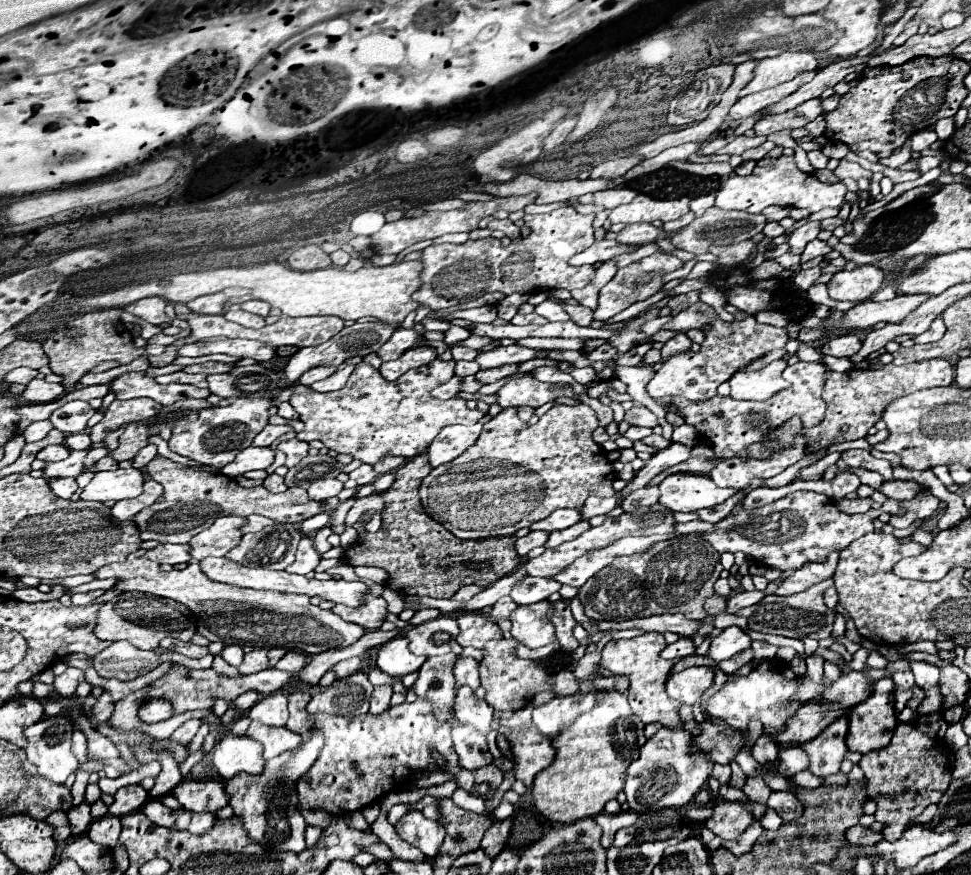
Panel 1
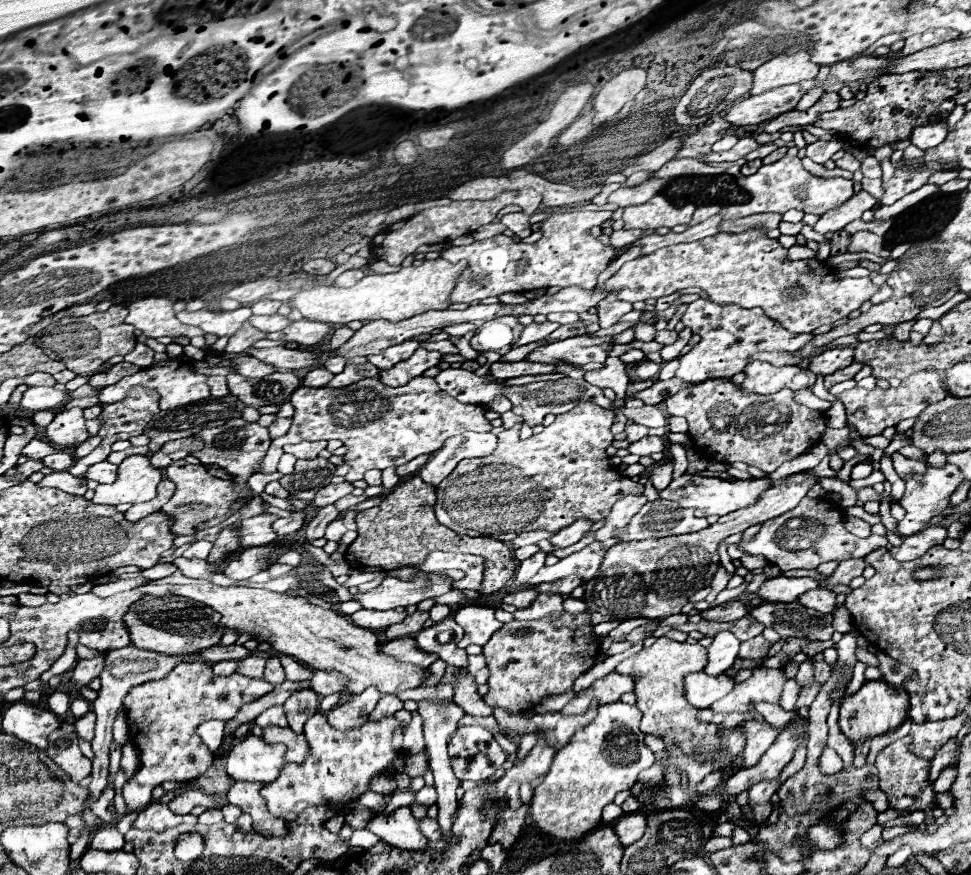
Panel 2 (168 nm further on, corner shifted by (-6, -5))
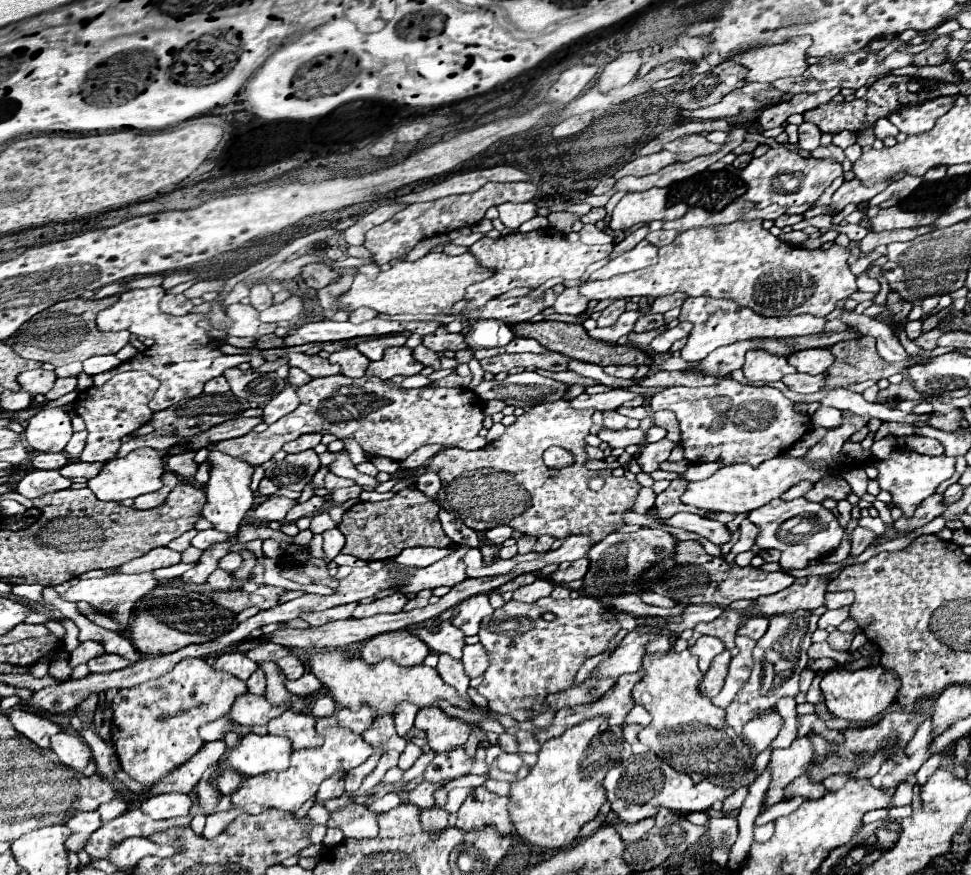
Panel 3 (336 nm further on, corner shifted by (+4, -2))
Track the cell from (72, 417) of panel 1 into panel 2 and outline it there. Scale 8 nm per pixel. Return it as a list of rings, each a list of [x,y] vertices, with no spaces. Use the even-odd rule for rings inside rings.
[[[71,408],[71,410],[61,410],[55,414],[55,418],[49,422],[45,428],[45,436],[51,444],[59,448],[71,448],[79,446],[89,438],[87,428],[85,428],[85,418],[81,408]]]

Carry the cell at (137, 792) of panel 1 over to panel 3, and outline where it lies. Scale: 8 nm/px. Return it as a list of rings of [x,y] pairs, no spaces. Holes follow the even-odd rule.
[[[183,659],[179,661],[167,675],[159,679],[145,681],[141,685],[129,687],[129,689],[119,689],[115,695],[115,711],[113,711],[113,731],[111,731],[111,741],[115,745],[115,753],[119,757],[121,769],[135,781],[143,785],[153,785],[159,779],[163,779],[167,773],[189,761],[203,745],[203,741],[197,735],[199,725],[215,721],[223,715],[229,713],[233,701],[241,695],[247,693],[247,685],[239,679],[233,677],[231,673],[221,673],[213,669],[205,659]]]

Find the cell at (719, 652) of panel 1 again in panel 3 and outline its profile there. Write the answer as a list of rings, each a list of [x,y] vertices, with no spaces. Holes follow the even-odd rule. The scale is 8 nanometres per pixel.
[[[703,635],[697,639],[697,643],[691,647],[691,653],[699,659],[699,669],[705,673],[711,665],[711,659],[719,653],[725,651],[725,645],[719,637],[711,637],[711,635]]]

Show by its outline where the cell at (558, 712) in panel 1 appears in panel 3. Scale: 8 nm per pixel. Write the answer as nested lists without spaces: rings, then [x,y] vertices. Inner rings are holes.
[[[637,629],[631,631],[621,643],[619,647],[605,659],[599,663],[599,667],[591,673],[591,679],[599,679],[599,677],[621,677],[625,673],[635,673],[641,667],[641,657],[645,653],[645,643],[649,639],[653,639],[655,635],[639,635]]]

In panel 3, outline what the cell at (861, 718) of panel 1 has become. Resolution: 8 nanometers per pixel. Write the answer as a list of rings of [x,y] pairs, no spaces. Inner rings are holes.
[[[865,667],[859,671],[827,671],[827,675],[821,681],[821,691],[825,697],[825,705],[833,717],[855,721],[855,723],[867,723],[881,711],[885,711],[899,693],[899,679],[895,673],[877,667]]]

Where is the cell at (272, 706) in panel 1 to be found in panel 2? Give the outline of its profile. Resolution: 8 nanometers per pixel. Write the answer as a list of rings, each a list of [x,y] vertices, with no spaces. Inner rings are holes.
[[[271,706],[271,708],[267,708],[267,710],[255,720],[255,724],[261,726],[261,728],[265,728],[265,726],[269,726],[269,724],[287,726],[287,718],[285,718],[285,714],[283,714],[283,706]]]

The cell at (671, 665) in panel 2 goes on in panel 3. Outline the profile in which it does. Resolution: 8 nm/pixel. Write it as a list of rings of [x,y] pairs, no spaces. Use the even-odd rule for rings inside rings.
[[[685,649],[681,653],[675,653],[675,651],[645,653],[641,667],[645,671],[645,677],[633,687],[633,699],[637,705],[645,707],[651,713],[653,721],[641,729],[639,741],[681,773],[687,773],[687,775],[701,773],[711,783],[733,787],[733,789],[751,785],[757,779],[757,773],[753,769],[755,757],[753,757],[749,745],[745,745],[743,737],[735,735],[733,729],[725,727],[725,709],[715,707],[711,703],[711,699],[707,699],[699,693],[699,681],[703,677],[703,673],[697,667],[697,657],[693,657],[689,649]]]

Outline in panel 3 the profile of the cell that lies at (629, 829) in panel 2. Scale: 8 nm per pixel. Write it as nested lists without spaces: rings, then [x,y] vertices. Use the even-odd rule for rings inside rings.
[[[653,819],[639,821],[637,825],[621,825],[621,823],[617,823],[615,827],[617,827],[617,833],[621,835],[623,841],[637,841],[653,827]]]

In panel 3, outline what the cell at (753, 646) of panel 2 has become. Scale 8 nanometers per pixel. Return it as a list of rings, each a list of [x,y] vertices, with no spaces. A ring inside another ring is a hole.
[[[749,617],[745,621],[745,625],[737,631],[737,635],[745,635],[745,637],[749,637],[753,641],[759,641],[765,635],[767,625],[769,625],[767,617]]]

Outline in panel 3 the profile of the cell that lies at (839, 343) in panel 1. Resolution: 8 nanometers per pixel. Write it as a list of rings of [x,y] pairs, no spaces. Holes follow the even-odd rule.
[[[803,349],[793,353],[787,361],[799,373],[819,375],[819,373],[825,373],[827,367],[833,363],[833,353],[829,353],[829,349]]]

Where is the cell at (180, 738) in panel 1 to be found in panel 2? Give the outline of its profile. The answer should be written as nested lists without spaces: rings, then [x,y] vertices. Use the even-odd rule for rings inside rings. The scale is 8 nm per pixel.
[[[207,720],[197,727],[196,732],[208,748],[211,748],[213,752],[217,752],[217,748],[223,742],[223,728],[225,728],[225,722]]]

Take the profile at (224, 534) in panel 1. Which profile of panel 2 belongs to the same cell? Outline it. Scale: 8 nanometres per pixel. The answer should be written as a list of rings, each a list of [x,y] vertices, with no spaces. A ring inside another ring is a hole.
[[[265,512],[261,516],[237,522],[241,526],[241,546],[243,548],[247,548],[247,546],[263,546],[263,544],[275,540],[277,534],[275,534],[275,530],[271,526],[273,526],[273,522],[277,518],[279,516]]]

